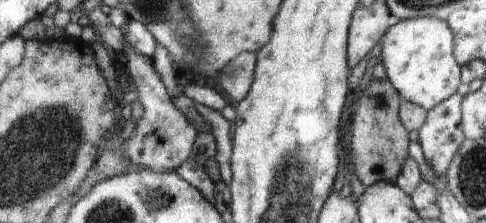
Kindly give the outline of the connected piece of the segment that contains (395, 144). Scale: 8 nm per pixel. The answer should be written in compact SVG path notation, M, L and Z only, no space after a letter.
M372 80L360 98L360 105L352 119L351 148L354 172L364 187L369 188L377 182L396 184L397 176L407 160L407 130L399 120L399 93L396 87L385 80Z

